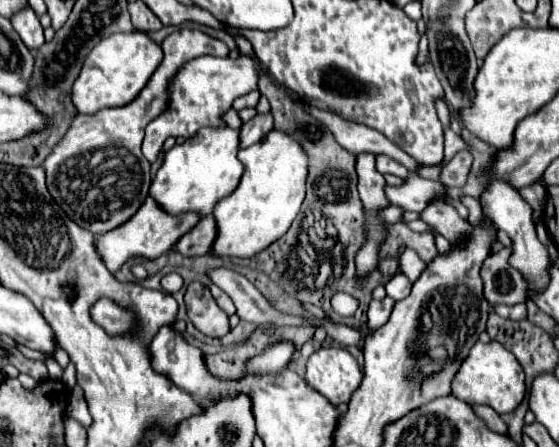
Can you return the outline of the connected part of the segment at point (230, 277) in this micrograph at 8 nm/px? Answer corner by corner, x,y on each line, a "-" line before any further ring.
214,269
208,273
212,283
216,283
236,305
236,315
248,323
264,325
310,325
308,321
284,315
268,305
262,293
240,273
232,269

